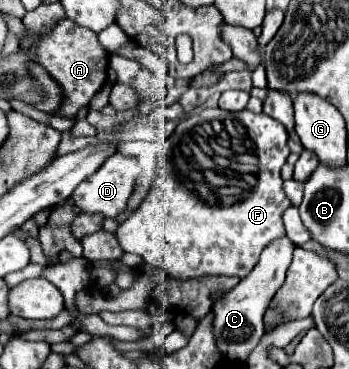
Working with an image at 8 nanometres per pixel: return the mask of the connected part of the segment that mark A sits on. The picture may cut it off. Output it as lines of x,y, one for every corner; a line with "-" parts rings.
62,19
52,31
42,37
42,53
36,55
36,63
40,63
64,87
64,115
76,115
78,109
82,105
88,105
92,95
106,83
106,49
100,45
98,35
94,31
88,31
88,27
80,27
70,19

